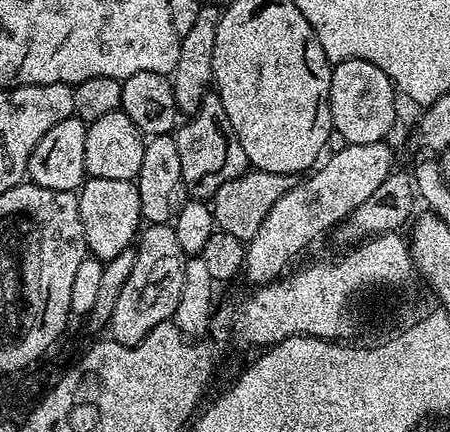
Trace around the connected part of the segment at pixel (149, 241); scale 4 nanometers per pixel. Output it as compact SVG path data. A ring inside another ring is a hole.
M169 223L147 225L140 232L135 250L133 272L125 281L125 287L121 287L107 324L110 338L123 346L139 345L153 327L170 320L178 312L188 259L174 226Z

